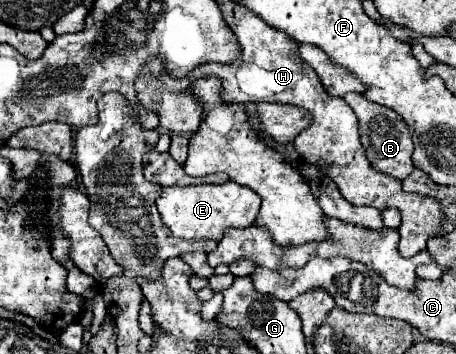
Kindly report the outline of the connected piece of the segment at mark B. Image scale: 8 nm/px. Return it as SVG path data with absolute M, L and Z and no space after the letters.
M350 92L344 96L344 100L358 116L360 138L362 138L362 144L364 144L364 150L366 150L370 164L374 164L374 168L380 172L386 172L398 180L404 180L414 170L414 164L412 164L414 144L412 144L408 124L392 108L380 106L380 104L370 104L368 100L364 100L362 94Z

